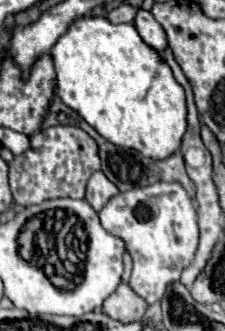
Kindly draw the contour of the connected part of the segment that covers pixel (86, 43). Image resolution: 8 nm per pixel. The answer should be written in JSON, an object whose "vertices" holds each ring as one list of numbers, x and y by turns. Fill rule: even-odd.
{"vertices":[[80,17,50,51,58,75,58,97,72,107,90,127,118,147,140,151,150,159,168,159,180,151,186,133,184,89,156,49,146,45,132,23,112,25,106,17]]}

